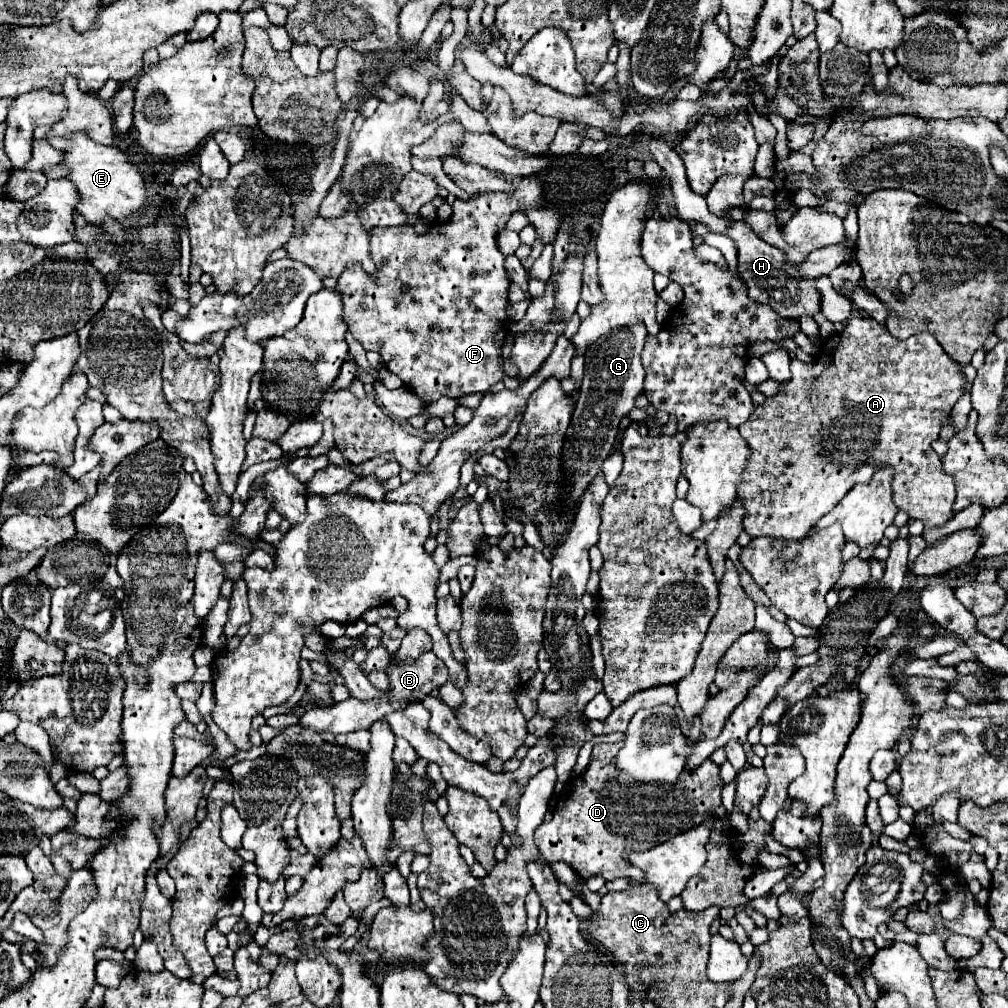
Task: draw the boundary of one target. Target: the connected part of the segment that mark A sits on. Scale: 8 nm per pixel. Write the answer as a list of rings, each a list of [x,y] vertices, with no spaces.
[[[851,318],[849,324],[845,326],[843,332],[833,334],[829,340],[823,342],[819,352],[827,352],[827,356],[819,356],[817,362],[813,364],[803,364],[799,360],[791,362],[793,368],[793,378],[791,382],[783,384],[781,394],[771,396],[765,400],[763,406],[757,406],[753,410],[753,414],[749,416],[749,420],[745,424],[739,426],[741,436],[747,440],[751,456],[747,462],[747,468],[741,476],[741,484],[737,486],[737,496],[743,500],[743,506],[749,510],[749,516],[745,518],[745,532],[749,536],[773,536],[773,538],[785,538],[789,540],[797,540],[797,538],[805,538],[807,532],[811,530],[811,526],[815,526],[815,522],[825,516],[829,510],[833,510],[833,506],[837,506],[837,502],[855,486],[855,484],[869,484],[871,476],[877,468],[881,466],[893,466],[895,468],[895,480],[893,480],[893,500],[897,502],[899,510],[907,512],[909,518],[917,518],[923,522],[925,528],[933,528],[933,526],[941,526],[947,520],[953,518],[953,502],[955,502],[955,482],[953,476],[945,474],[941,470],[941,458],[937,456],[937,452],[931,448],[931,444],[939,438],[939,430],[943,428],[943,424],[947,422],[951,408],[955,406],[955,402],[963,396],[963,392],[971,390],[971,382],[965,378],[965,374],[961,372],[961,366],[949,358],[949,354],[941,348],[941,344],[929,334],[929,332],[921,332],[915,334],[907,340],[897,340],[893,338],[885,326],[881,326],[877,320],[873,318]]]

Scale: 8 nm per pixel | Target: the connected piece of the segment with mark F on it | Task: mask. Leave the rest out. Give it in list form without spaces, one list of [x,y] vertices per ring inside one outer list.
[[[511,176],[513,182],[517,182],[517,190],[513,190],[513,194],[475,194],[469,200],[455,200],[453,202],[453,214],[447,222],[433,222],[429,226],[427,232],[417,234],[413,230],[413,226],[395,226],[395,228],[373,228],[369,232],[369,252],[371,258],[377,266],[377,274],[375,278],[365,274],[365,270],[361,270],[361,266],[349,266],[343,270],[343,274],[339,276],[339,284],[337,288],[343,294],[343,304],[345,304],[345,322],[349,326],[349,332],[353,334],[353,338],[367,350],[367,352],[377,352],[383,360],[383,364],[397,374],[405,388],[409,388],[411,392],[415,392],[421,400],[425,402],[433,402],[439,400],[441,396],[449,396],[449,398],[461,398],[473,392],[489,392],[489,388],[499,382],[505,374],[503,368],[499,364],[501,358],[501,346],[503,340],[507,336],[507,290],[509,290],[509,278],[505,272],[505,256],[501,254],[499,246],[497,246],[497,236],[499,232],[505,228],[505,222],[509,220],[509,216],[521,208],[541,208],[543,206],[543,198],[541,198],[541,182],[537,182],[535,176]]]

